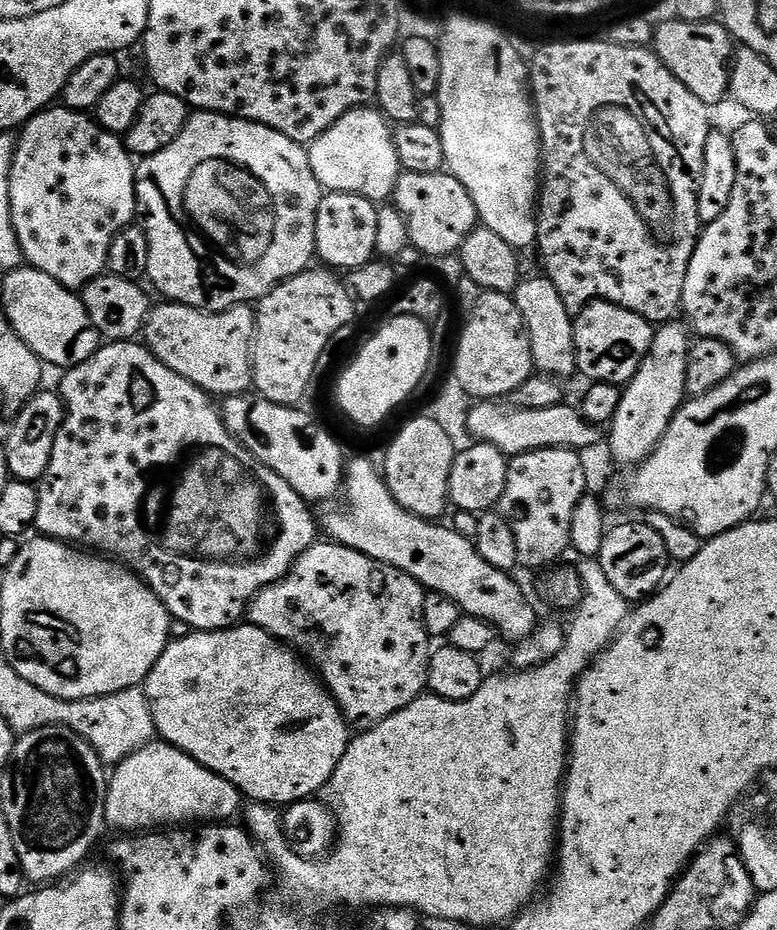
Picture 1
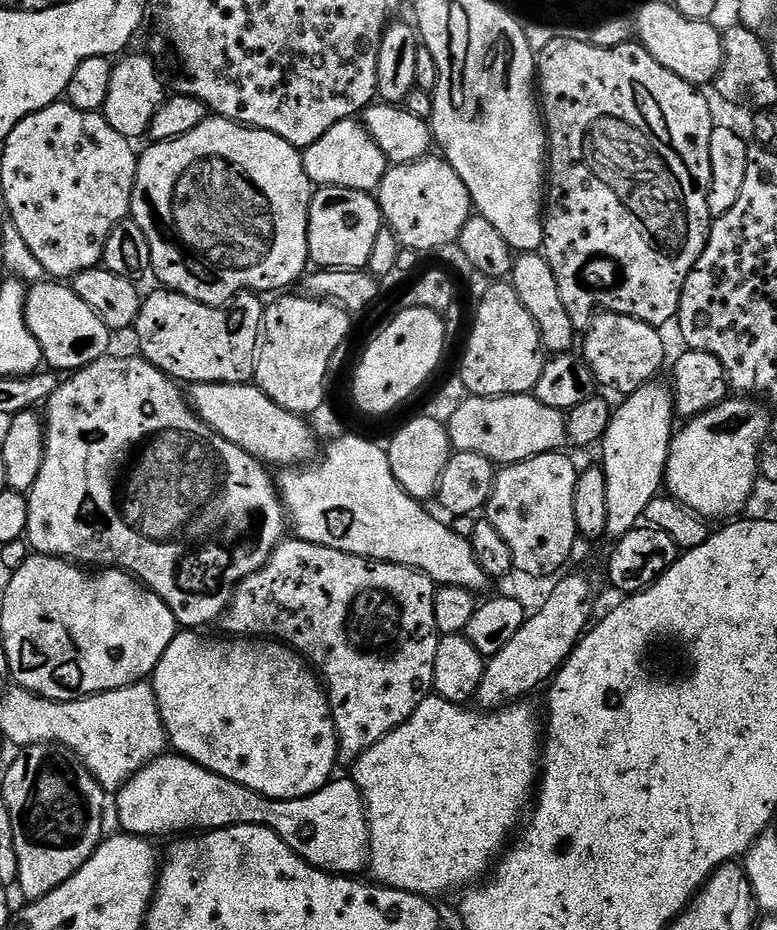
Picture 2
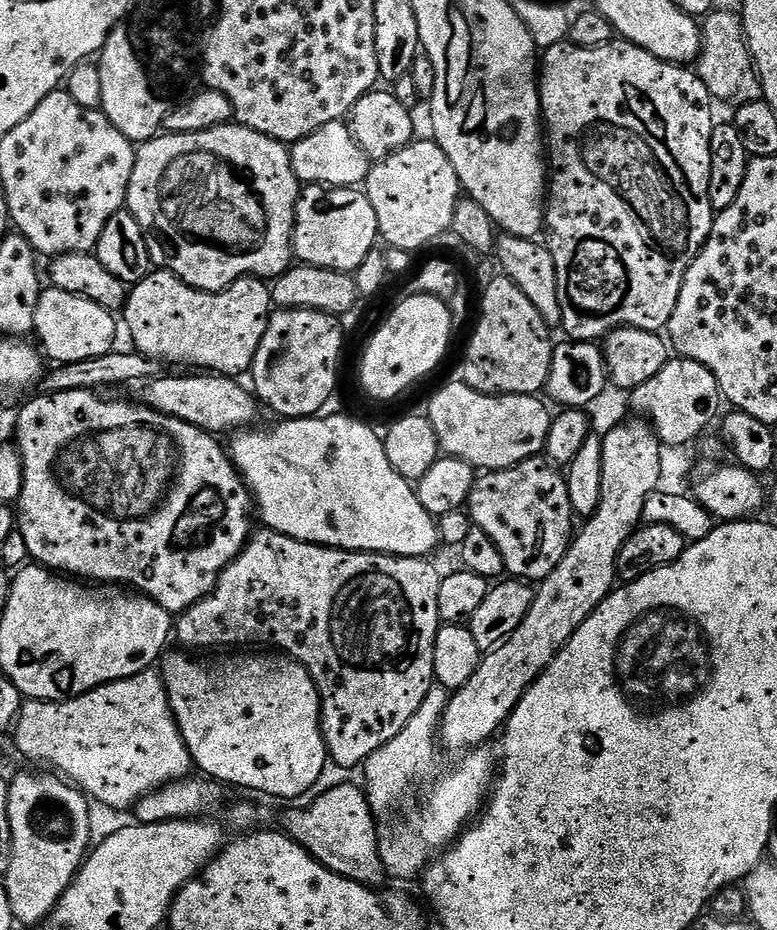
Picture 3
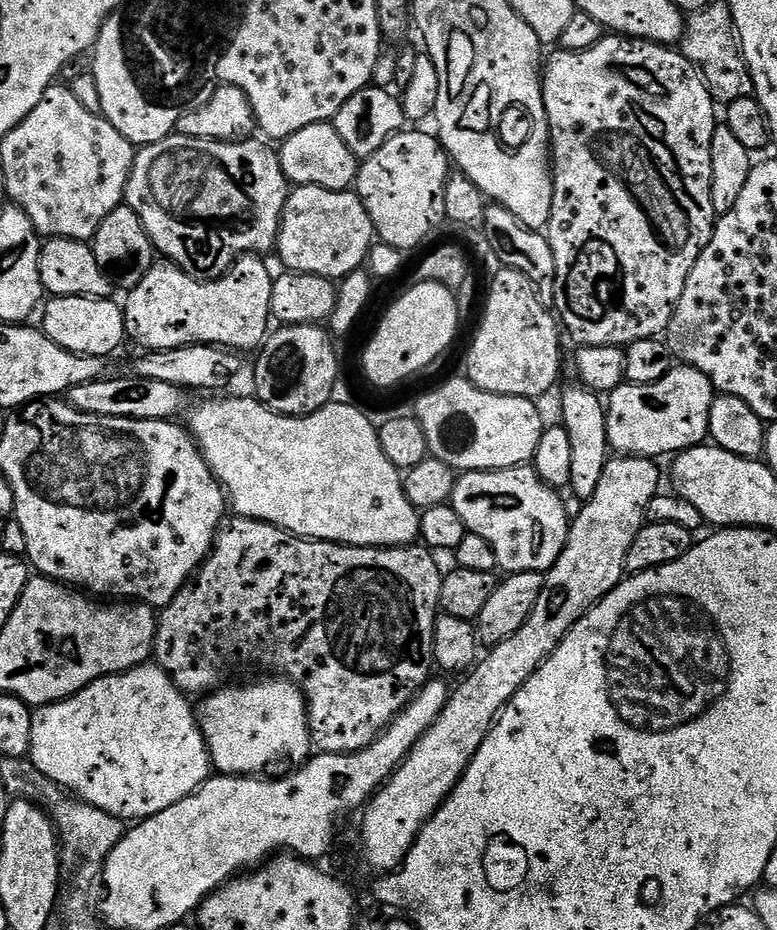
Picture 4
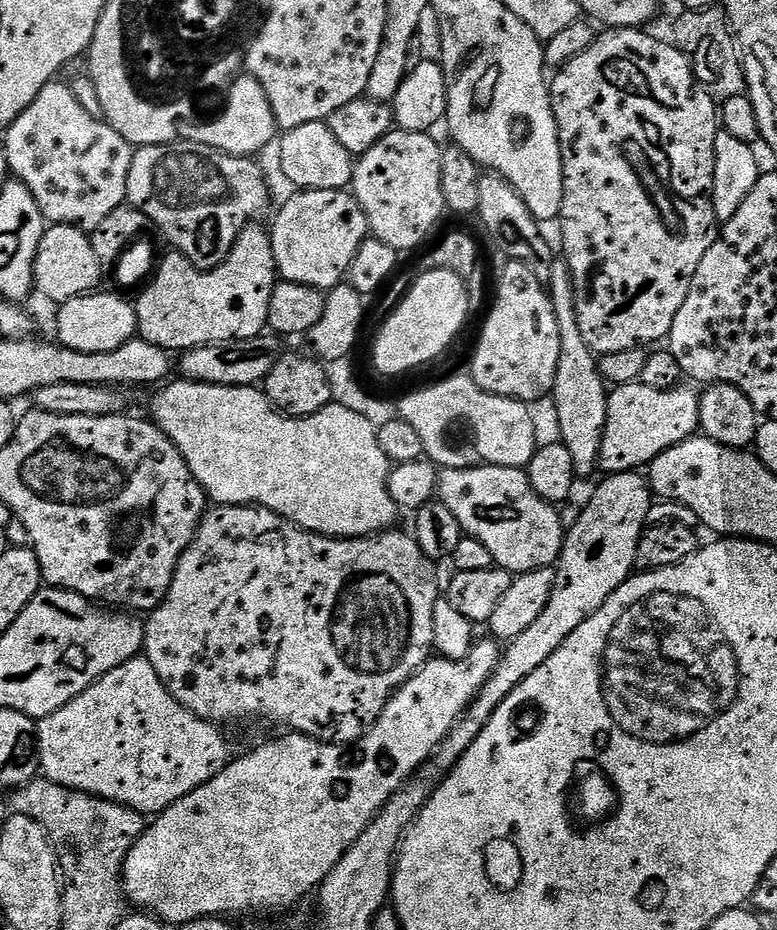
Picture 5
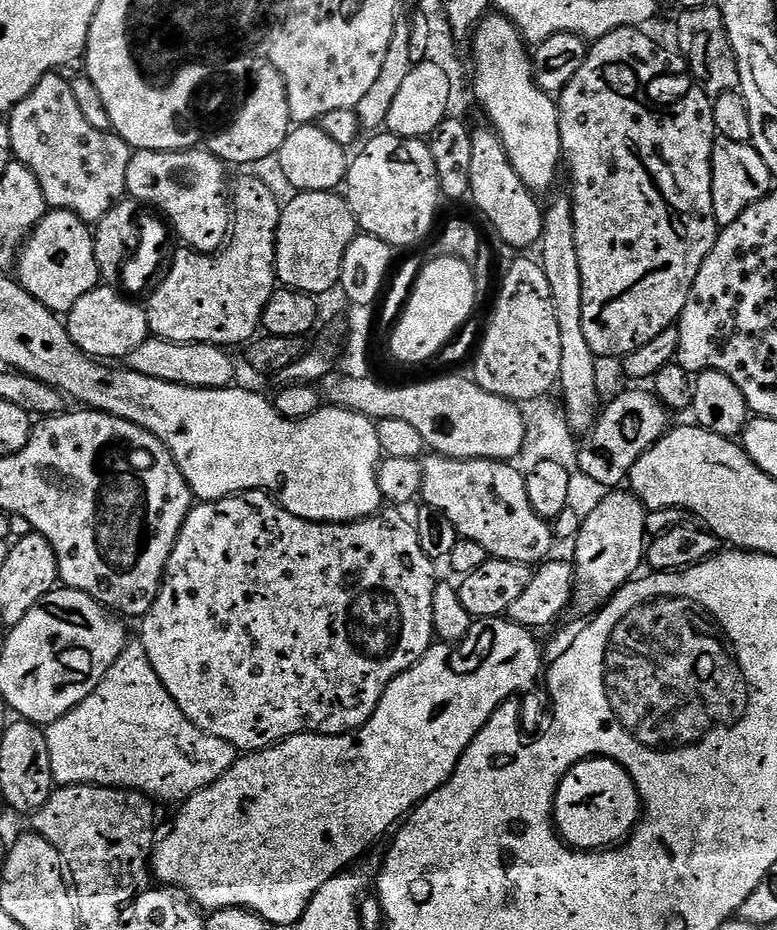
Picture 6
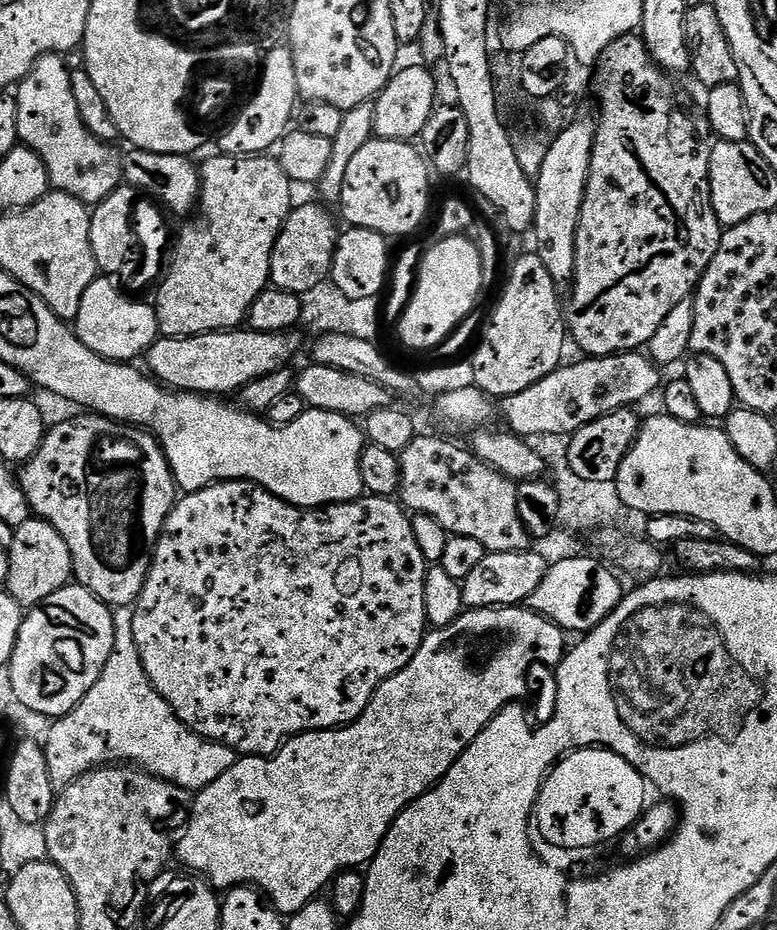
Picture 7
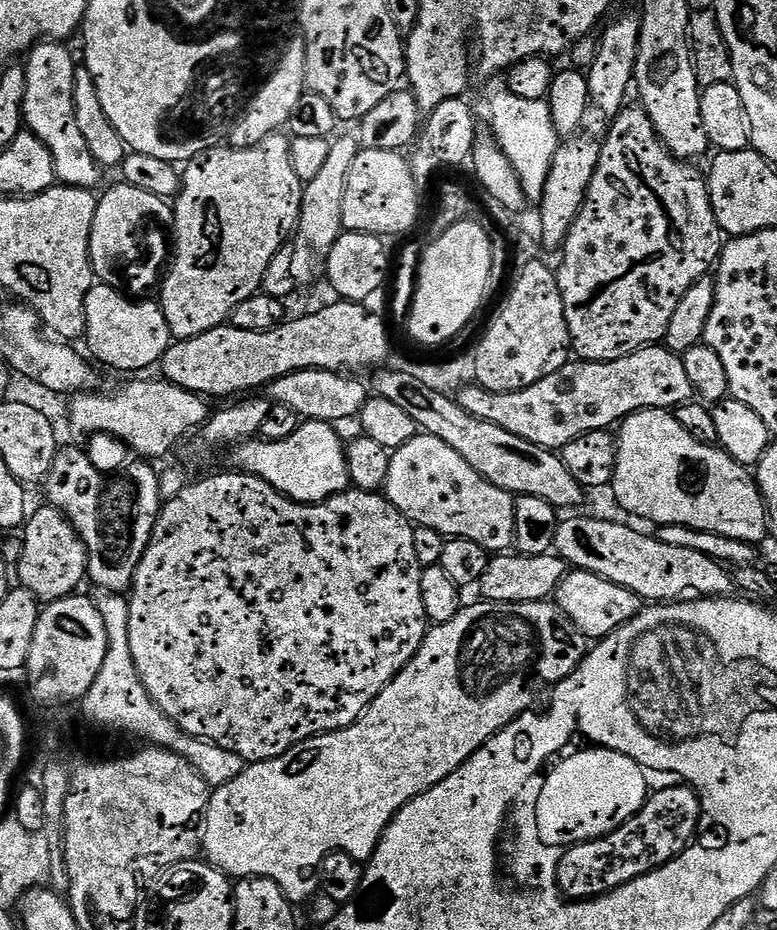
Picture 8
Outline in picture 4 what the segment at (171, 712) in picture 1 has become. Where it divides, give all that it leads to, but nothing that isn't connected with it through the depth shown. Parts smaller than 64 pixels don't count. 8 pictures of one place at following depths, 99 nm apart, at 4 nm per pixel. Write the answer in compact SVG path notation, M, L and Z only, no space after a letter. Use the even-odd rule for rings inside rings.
M268 678L257 684L244 684L241 688L221 686L209 692L198 704L200 735L208 747L208 756L212 760L213 769L226 776L259 777L268 768L268 764L276 764L279 760L289 760L292 766L299 766L309 759L313 751L312 729L308 719L308 701L305 700L299 684L287 678Z

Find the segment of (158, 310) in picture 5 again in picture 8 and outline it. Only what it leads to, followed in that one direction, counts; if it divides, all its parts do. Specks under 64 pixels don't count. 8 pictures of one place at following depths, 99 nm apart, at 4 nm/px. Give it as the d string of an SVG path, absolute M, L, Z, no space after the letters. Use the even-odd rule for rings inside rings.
M277 134L258 142L256 148L208 148L183 165L182 183L174 200L174 259L158 293L160 309L176 340L227 325L234 306L261 291L270 262L297 231L304 184L294 174L291 145L287 135Z

